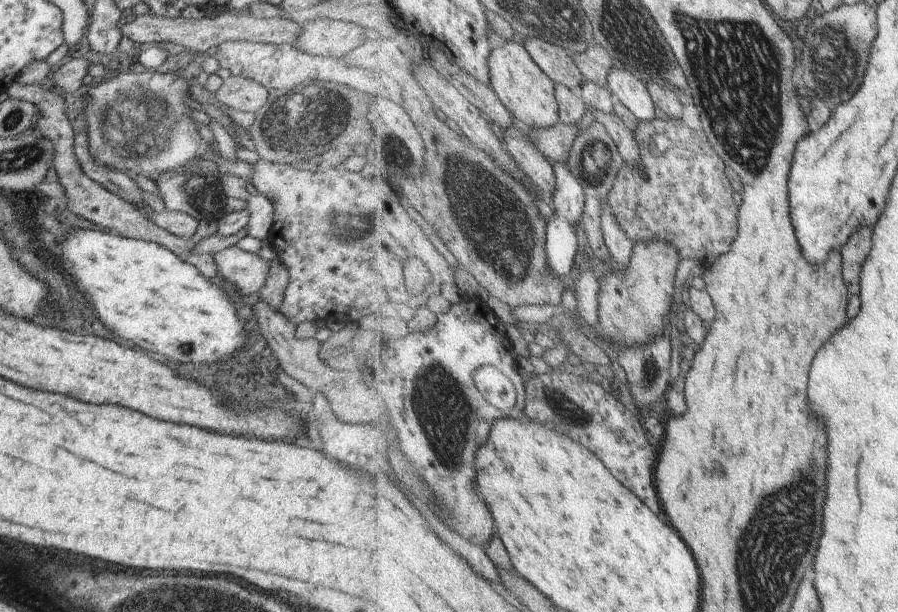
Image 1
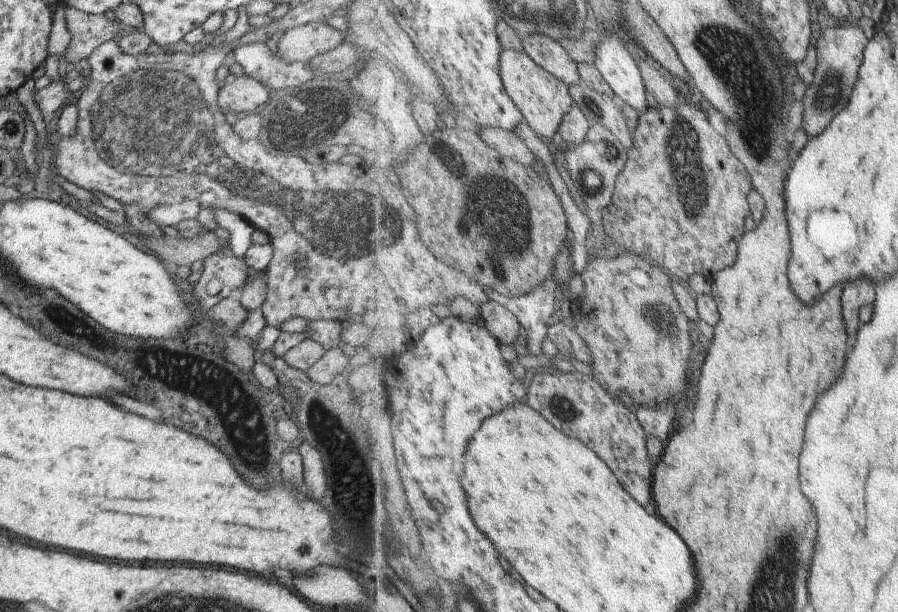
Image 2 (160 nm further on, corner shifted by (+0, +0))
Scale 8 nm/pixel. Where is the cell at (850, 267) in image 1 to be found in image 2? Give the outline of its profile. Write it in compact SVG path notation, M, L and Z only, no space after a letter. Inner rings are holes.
M869 280L863 282L853 282L845 286L843 292L843 310L845 310L845 322L847 322L847 330L850 340L855 340L855 335L859 326L861 326L861 318L859 318L859 310L865 304L873 304L875 302L875 286Z

